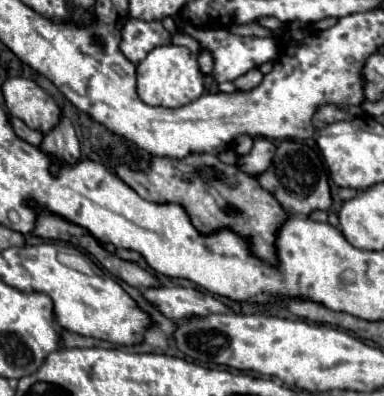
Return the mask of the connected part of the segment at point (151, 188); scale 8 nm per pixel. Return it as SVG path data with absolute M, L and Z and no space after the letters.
M189 154L183 160L153 156L147 170L137 170L125 162L111 162L111 166L115 168L117 176L141 198L151 202L179 202L201 234L231 228L249 238L255 256L267 262L275 260L275 230L279 228L279 222L287 218L287 214L283 214L279 202L275 202L275 198L271 198L271 194L259 186L257 178L243 174L237 170L237 166L223 164L215 154Z

